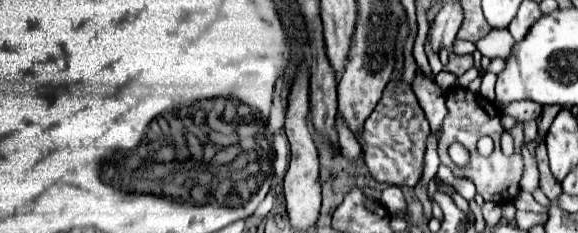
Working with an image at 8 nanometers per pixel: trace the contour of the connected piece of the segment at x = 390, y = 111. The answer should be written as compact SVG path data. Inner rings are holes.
M391 80L385 92L359 130L359 144L363 150L363 160L377 182L393 186L415 186L423 170L425 140L429 132L429 122L407 82Z

